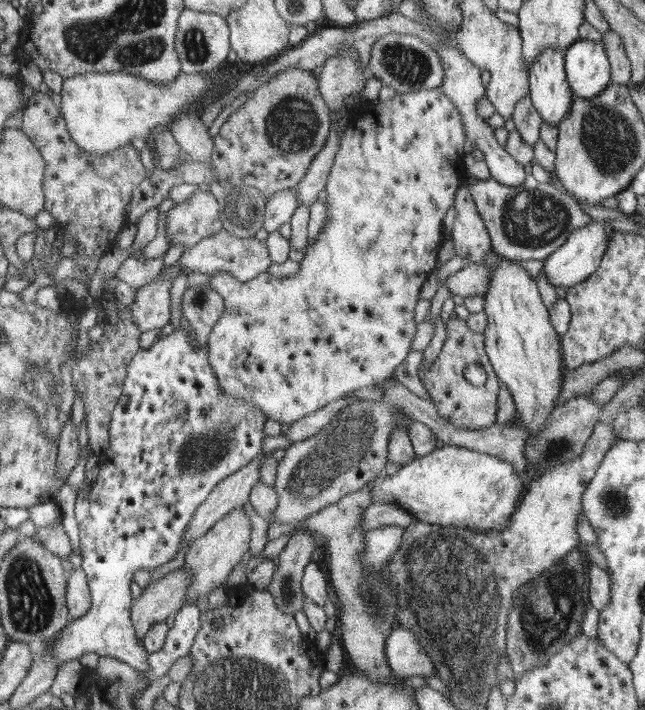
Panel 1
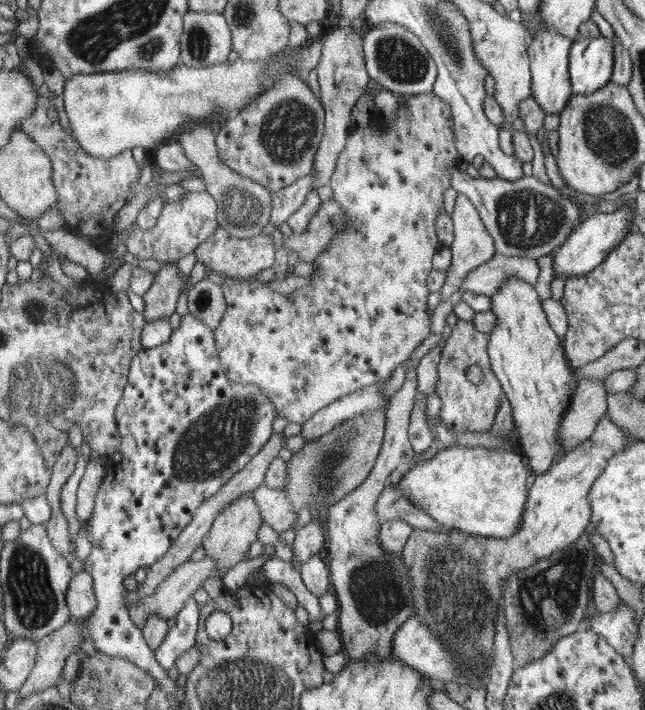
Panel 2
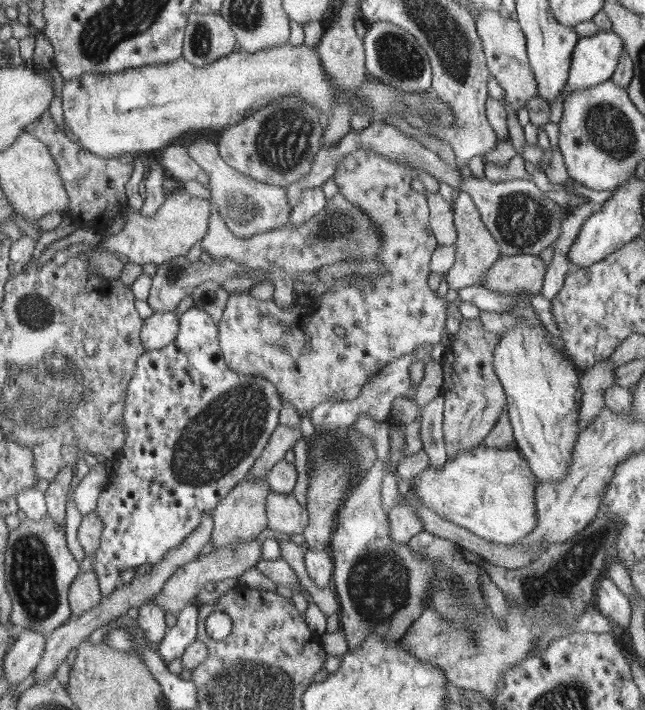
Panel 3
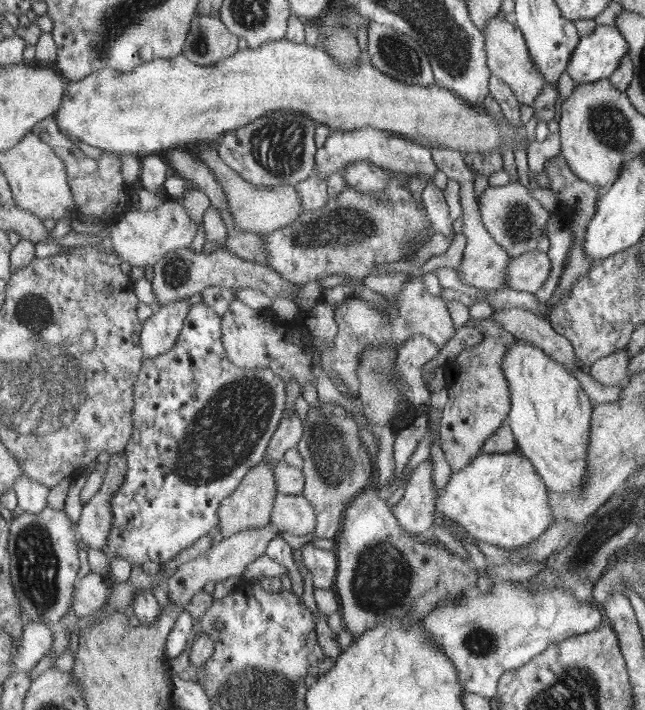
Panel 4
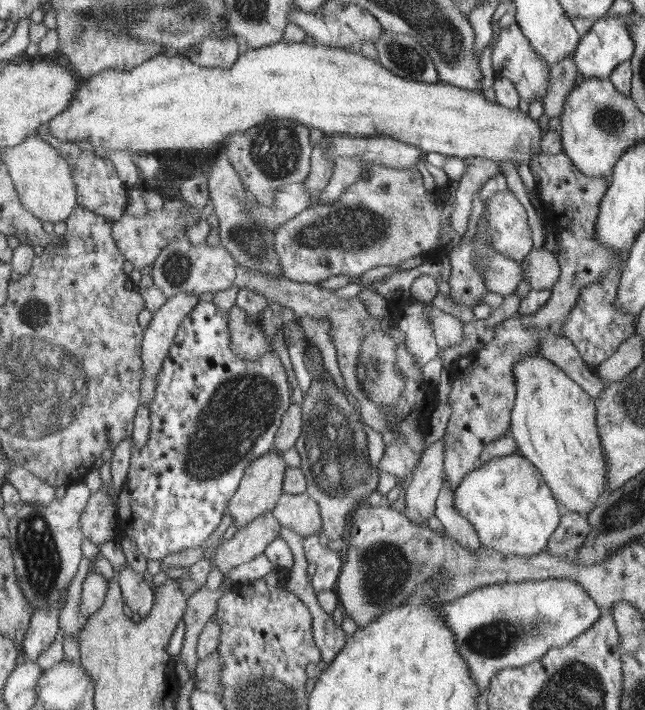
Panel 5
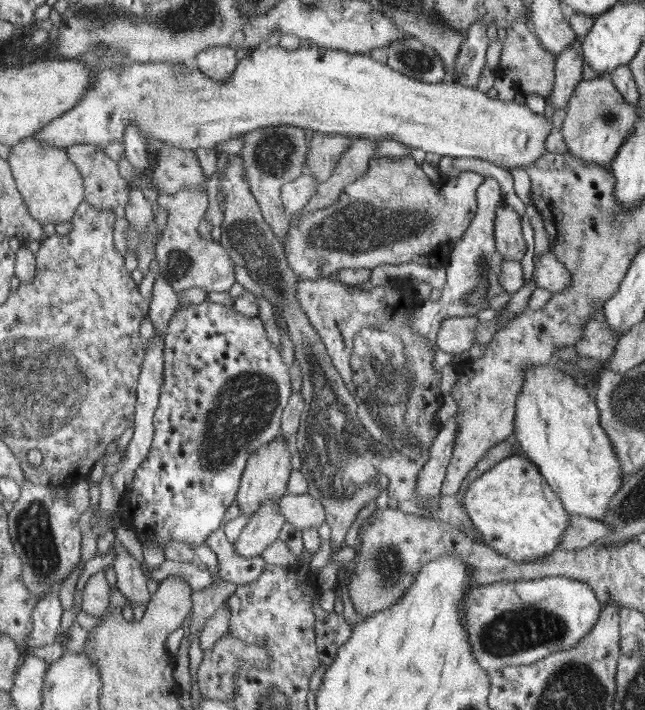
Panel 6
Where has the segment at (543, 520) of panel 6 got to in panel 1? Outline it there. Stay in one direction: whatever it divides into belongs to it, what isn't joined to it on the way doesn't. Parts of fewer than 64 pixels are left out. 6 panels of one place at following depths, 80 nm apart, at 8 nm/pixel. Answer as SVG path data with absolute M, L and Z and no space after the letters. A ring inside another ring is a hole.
M444 445L430 454L415 457L402 466L394 476L385 472L373 481L373 502L390 501L399 504L420 522L431 525L477 529L480 531L504 530L521 503L524 486L510 461L499 456L454 445Z

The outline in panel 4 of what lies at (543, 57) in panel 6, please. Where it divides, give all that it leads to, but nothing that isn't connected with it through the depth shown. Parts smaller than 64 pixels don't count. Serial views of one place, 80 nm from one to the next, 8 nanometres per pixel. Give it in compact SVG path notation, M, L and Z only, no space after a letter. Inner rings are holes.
M495 15L486 25L484 38L486 38L487 65L491 69L491 74L503 80L520 103L528 106L534 104L545 85L545 78L533 63L520 27L516 23L508 23L502 15L499 17Z

